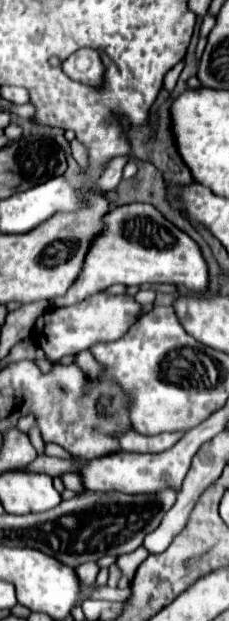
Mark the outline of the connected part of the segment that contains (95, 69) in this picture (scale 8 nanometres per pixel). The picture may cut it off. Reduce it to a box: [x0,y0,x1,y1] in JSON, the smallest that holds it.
[62,49,104,87]

